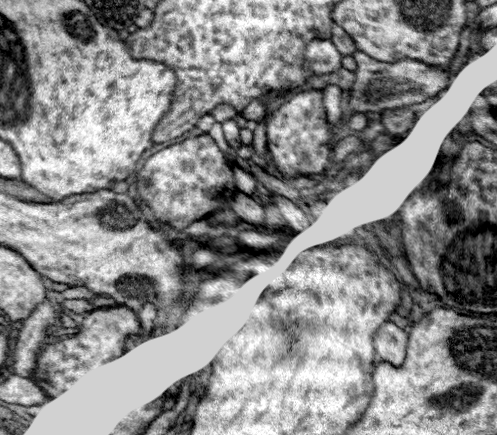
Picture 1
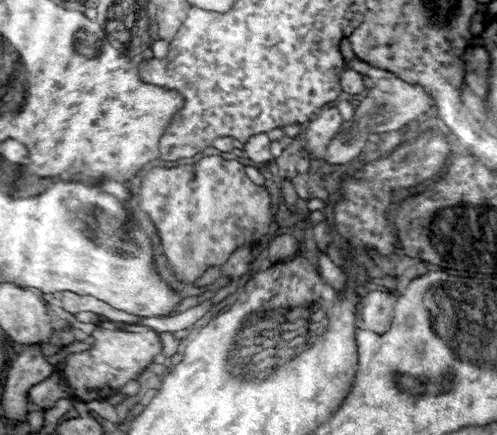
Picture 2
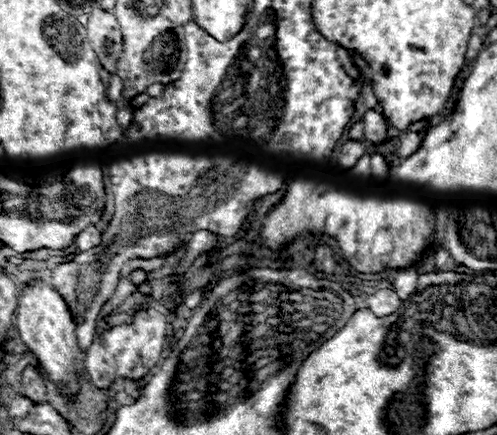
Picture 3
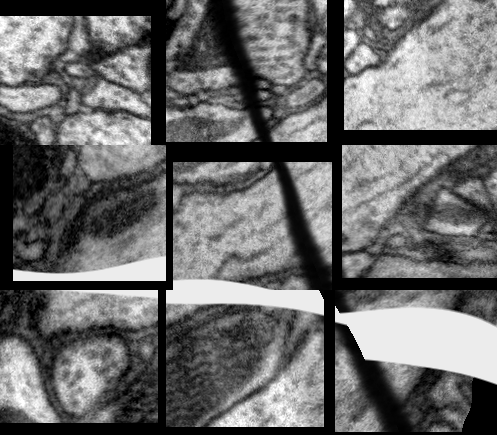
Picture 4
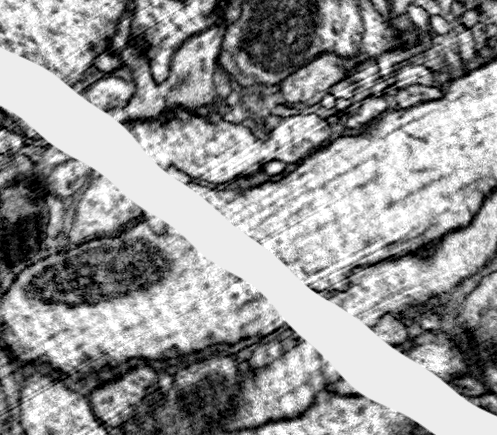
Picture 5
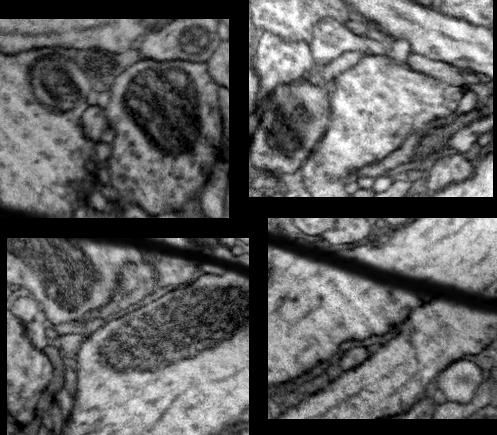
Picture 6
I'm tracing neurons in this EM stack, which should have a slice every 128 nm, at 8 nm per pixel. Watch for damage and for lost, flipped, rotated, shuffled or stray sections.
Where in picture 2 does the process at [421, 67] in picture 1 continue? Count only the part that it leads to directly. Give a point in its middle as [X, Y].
[393, 103]

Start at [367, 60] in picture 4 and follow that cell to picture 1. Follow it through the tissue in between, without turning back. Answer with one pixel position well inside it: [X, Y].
[323, 57]

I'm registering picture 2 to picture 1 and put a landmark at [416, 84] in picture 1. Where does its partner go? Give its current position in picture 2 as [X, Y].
[426, 97]

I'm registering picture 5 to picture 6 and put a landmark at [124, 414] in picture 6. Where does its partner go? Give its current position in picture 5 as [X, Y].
[38, 356]

